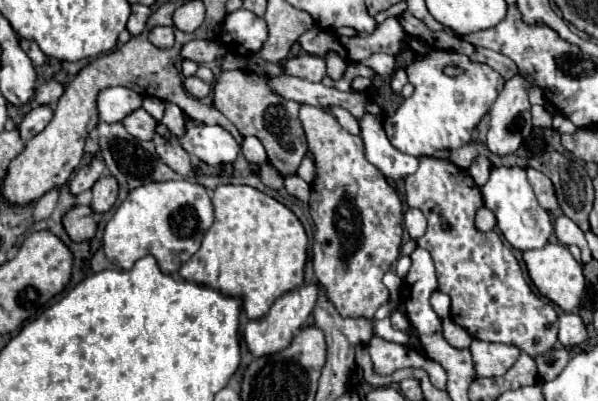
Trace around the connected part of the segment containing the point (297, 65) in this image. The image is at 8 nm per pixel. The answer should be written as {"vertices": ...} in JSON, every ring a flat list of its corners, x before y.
{"vertices":[[302,53,298,57,290,57,284,65,284,71,288,75,294,75,306,81,322,81,322,77,326,75,326,61,318,55]]}

